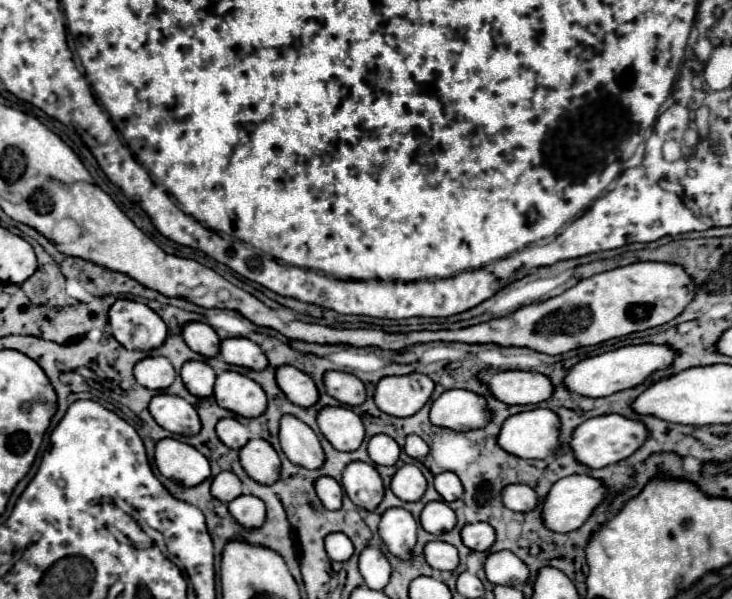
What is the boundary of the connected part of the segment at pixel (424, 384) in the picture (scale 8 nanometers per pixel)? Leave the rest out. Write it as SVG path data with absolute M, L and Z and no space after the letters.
M410 373L402 377L384 377L376 385L374 401L378 409L392 417L410 417L418 413L434 393L434 381L428 375Z

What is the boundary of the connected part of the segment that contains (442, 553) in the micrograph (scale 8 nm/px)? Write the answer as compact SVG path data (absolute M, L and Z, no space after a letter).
M444 541L428 543L424 549L424 555L426 555L428 565L432 565L434 569L440 569L440 571L454 571L460 563L458 549Z

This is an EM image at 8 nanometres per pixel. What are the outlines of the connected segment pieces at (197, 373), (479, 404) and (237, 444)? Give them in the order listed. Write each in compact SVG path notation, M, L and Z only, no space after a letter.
M188 361L182 371L180 377L186 385L186 389L194 395L194 397L210 397L214 391L214 381L216 381L216 373L214 369L204 363L204 361Z
M450 389L432 403L430 421L438 427L470 431L486 427L488 413L488 403L482 395L466 389Z
M220 419L216 425L216 433L218 433L220 441L228 449L234 449L234 451L240 451L250 441L248 431L236 419Z

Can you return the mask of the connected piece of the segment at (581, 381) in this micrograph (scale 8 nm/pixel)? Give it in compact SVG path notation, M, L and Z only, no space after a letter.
M644 343L644 345L620 347L620 349L614 349L614 351L596 355L596 357L588 357L588 359L582 359L580 363L576 363L566 375L566 385L572 393L584 395L584 397L608 397L612 393L638 387L654 373L668 369L676 355L678 353L670 345Z

